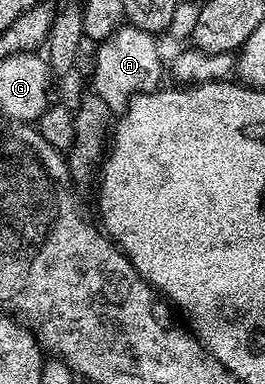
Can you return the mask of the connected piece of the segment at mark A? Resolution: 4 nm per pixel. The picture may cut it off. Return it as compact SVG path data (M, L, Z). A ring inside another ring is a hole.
M120 27L108 41L95 47L96 67L92 70L91 89L111 108L127 107L138 94L147 94L159 87L160 82L160 50L156 47L157 39L153 35L142 32L142 28Z

